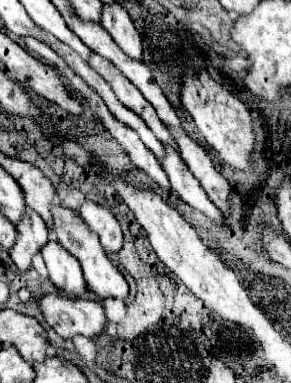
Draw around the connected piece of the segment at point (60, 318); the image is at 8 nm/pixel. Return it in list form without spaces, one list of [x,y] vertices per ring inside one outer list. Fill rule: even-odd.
[[[43,294],[37,300],[39,310],[43,312],[47,324],[65,340],[71,340],[75,334],[93,338],[103,332],[107,324],[103,306],[95,300],[69,298],[65,294]]]

